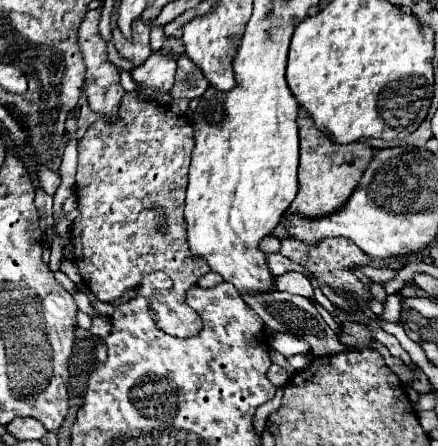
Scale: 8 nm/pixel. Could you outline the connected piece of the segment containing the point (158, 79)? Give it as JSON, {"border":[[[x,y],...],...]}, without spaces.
{"border":[[[153,51],[149,59],[131,71],[131,77],[143,87],[143,93],[149,99],[155,99],[155,91],[169,91],[173,85],[177,69],[177,55]]]}

